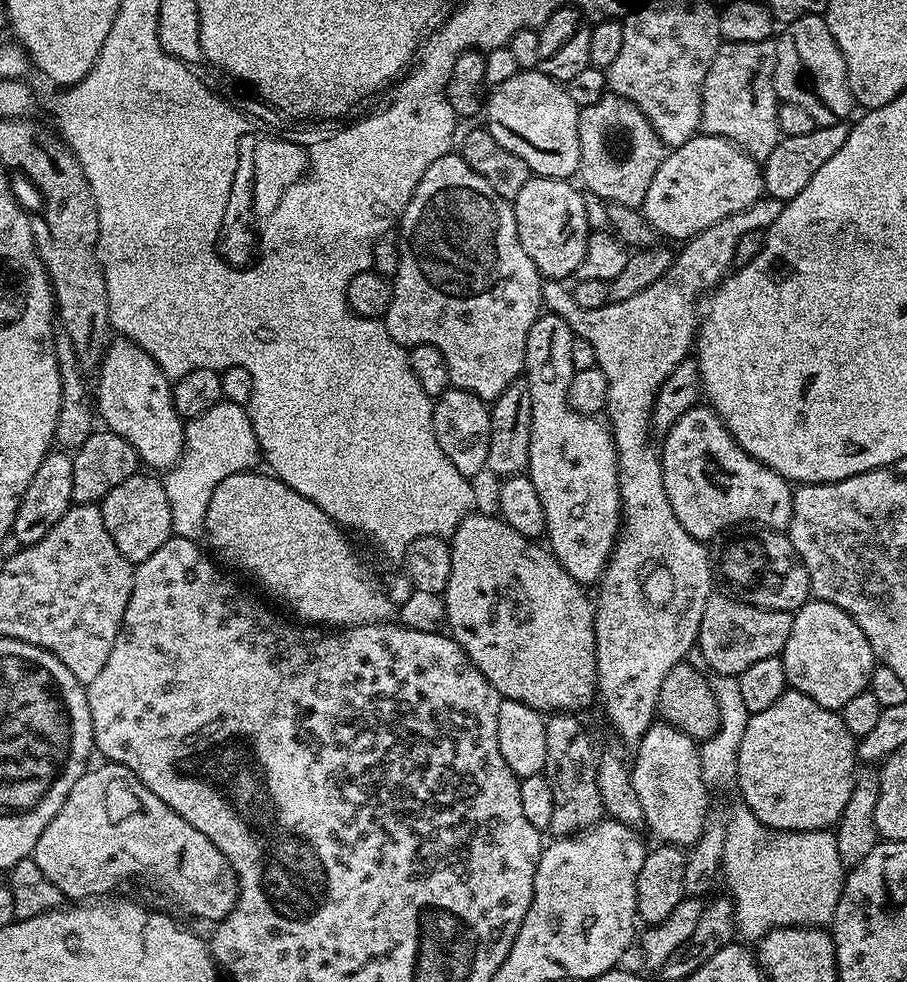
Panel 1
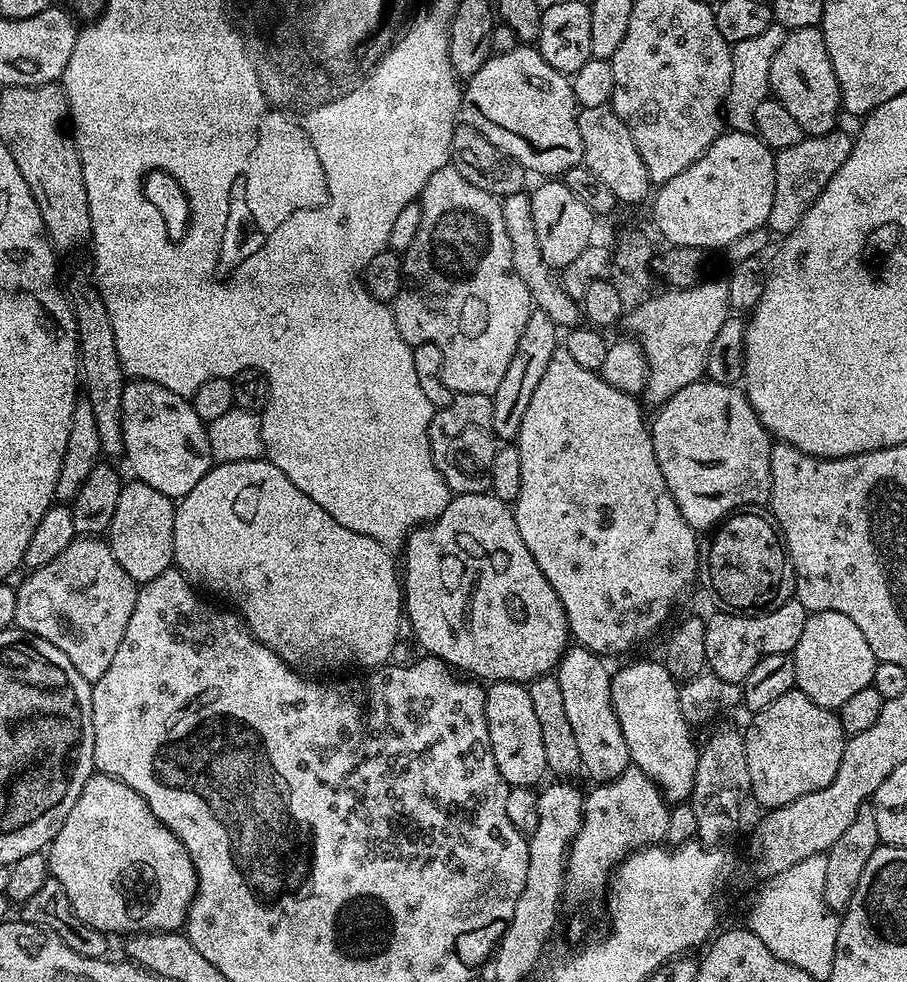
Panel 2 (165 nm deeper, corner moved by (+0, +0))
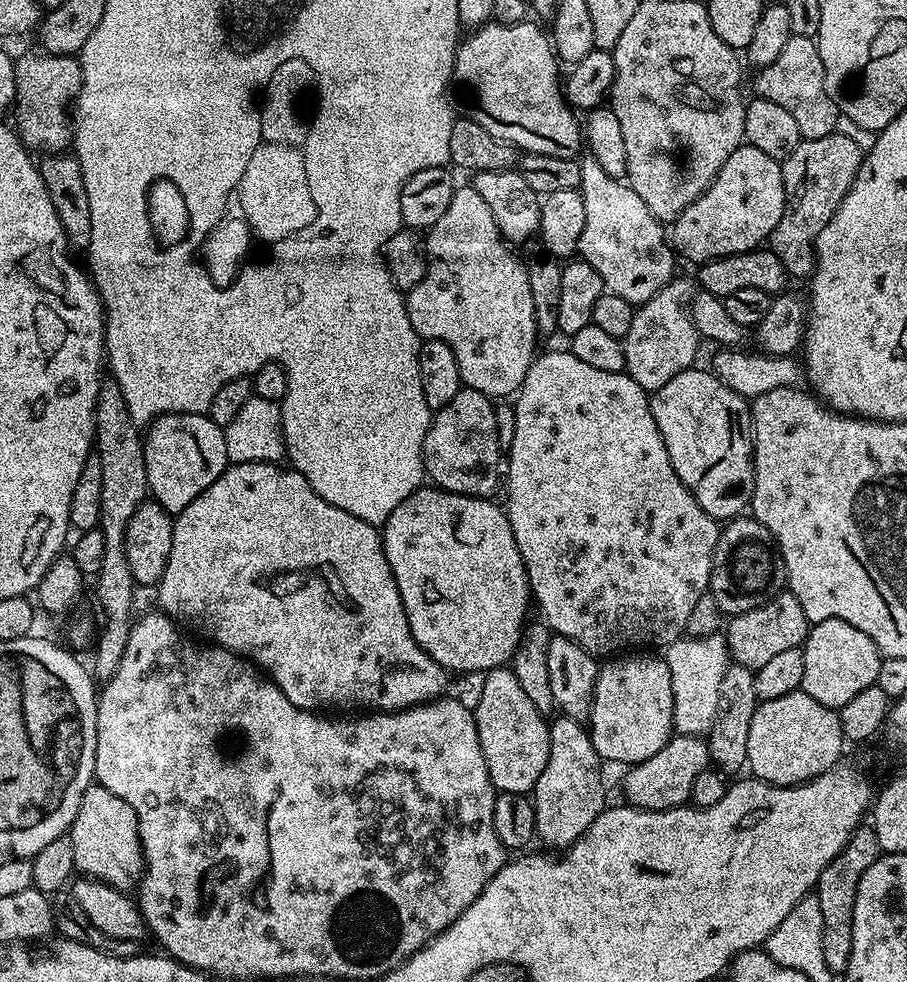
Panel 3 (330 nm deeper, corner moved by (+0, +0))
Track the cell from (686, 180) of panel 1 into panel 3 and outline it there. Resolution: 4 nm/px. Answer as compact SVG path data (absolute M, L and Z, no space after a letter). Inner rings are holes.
M745 142L726 158L711 186L671 221L670 243L677 257L685 256L696 266L739 252L754 252L771 237L783 213L781 161Z

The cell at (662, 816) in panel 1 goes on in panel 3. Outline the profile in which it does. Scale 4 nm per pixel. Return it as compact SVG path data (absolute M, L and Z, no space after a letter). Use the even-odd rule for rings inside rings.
M624 654L601 663L587 719L594 750L601 754L612 752L613 758L621 760L624 766L649 760L674 735L673 710L674 686L670 682L670 666L663 655Z

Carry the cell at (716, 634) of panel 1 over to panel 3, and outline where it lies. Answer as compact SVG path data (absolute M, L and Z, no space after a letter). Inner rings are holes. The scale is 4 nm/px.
M781 590L762 606L749 612L739 612L727 621L726 639L729 657L748 669L761 668L766 666L766 662L771 662L781 650L801 647L808 636L809 627L810 621L806 618L806 614L802 614L798 598L794 598L792 592Z

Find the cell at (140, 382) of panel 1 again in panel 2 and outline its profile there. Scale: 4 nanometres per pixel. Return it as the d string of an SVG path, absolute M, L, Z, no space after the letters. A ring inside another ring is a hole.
M135 378L125 383L122 392L122 432L124 456L132 467L131 475L167 496L179 498L190 494L190 490L194 490L194 486L202 482L204 475L213 466L210 438L204 420L194 414L191 399L174 394L174 390L166 390L166 386Z

